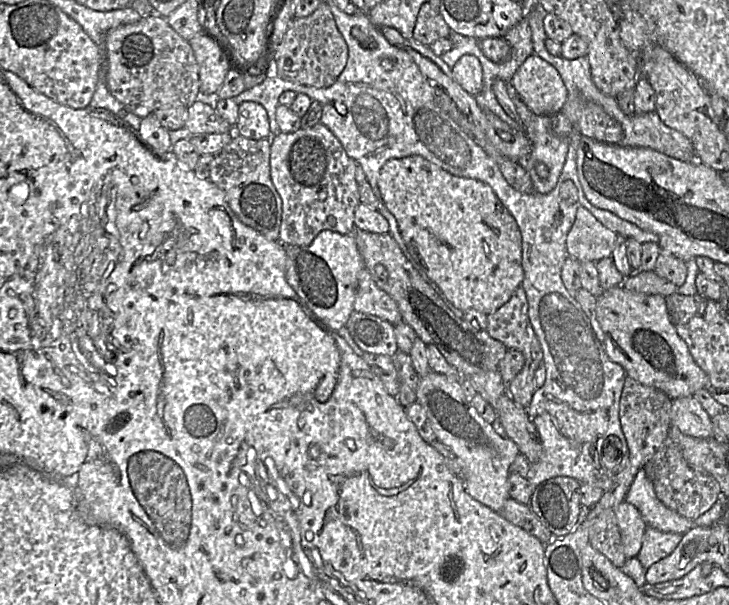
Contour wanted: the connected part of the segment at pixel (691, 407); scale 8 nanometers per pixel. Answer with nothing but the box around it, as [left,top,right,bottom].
[670,396,712,438]

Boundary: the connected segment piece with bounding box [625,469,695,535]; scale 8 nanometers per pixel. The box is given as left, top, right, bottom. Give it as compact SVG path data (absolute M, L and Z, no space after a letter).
M643 469L636 474L625 501L638 509L647 527L682 535L695 527L692 519L667 508L657 498L653 483Z

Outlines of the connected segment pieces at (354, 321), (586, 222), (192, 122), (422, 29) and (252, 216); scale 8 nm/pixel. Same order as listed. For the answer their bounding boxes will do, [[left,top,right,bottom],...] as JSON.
[[345,311,398,357],[566,208,620,263],[185,100,234,136],[413,2,452,46],[196,136,282,242]]

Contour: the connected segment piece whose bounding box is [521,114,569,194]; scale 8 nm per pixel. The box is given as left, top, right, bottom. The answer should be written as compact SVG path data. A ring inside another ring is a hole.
M534 114L525 134L532 143L529 156L521 162L528 172L532 187L539 194L547 194L556 186L558 178L563 169L567 153L568 138L555 136L551 131L551 120L549 117ZM536 164L543 164L548 171L547 178L540 178L536 172Z

